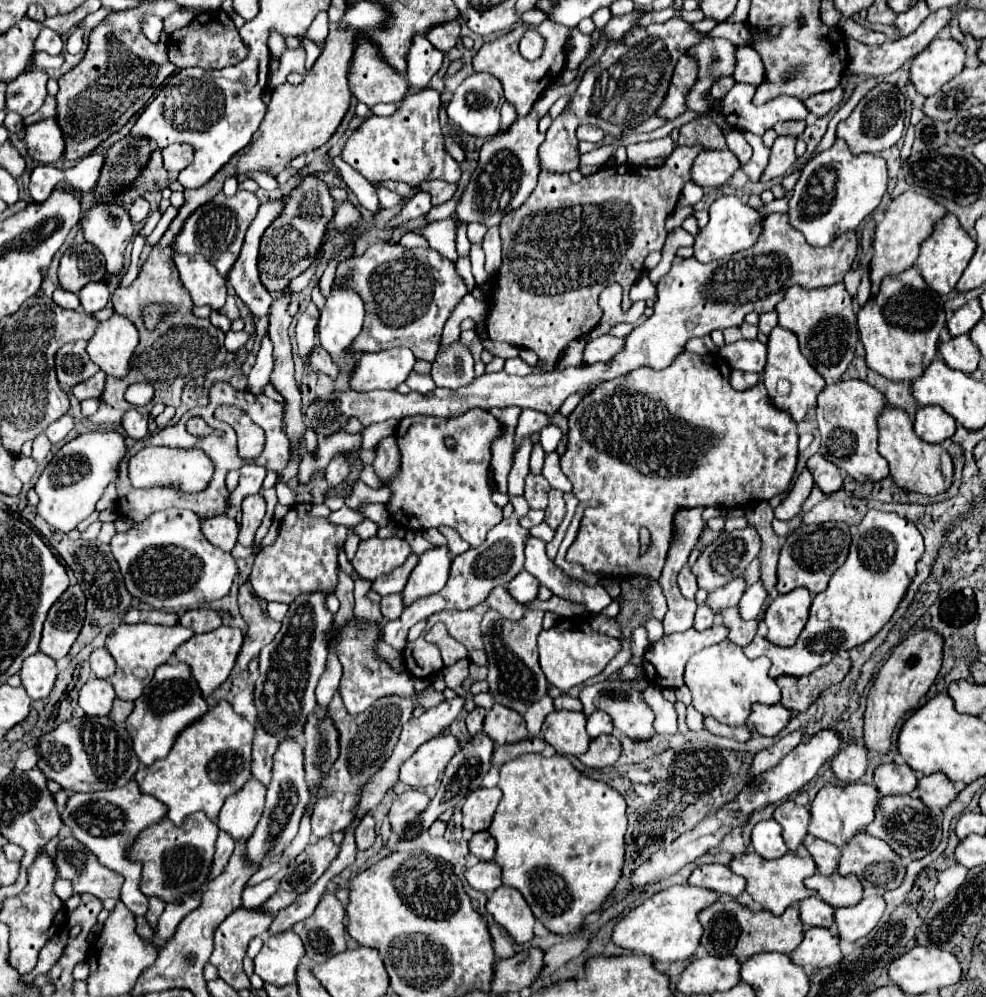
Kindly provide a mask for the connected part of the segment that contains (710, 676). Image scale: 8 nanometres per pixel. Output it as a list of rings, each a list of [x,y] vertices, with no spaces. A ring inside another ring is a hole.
[[[723,640],[707,650],[701,650],[687,662],[687,668],[685,668],[685,684],[693,694],[695,710],[731,728],[745,726],[753,704],[773,706],[773,704],[779,704],[781,700],[779,686],[775,684],[775,680],[767,676],[769,666],[771,662],[767,656],[749,660],[743,654],[743,650],[735,646],[731,640]]]

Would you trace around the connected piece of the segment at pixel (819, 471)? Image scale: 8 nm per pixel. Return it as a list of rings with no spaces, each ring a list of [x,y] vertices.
[[[819,452],[809,458],[807,468],[811,470],[811,474],[813,474],[813,478],[815,478],[815,484],[817,484],[825,494],[833,494],[833,492],[837,492],[837,490],[843,488],[843,476],[841,476],[839,468],[837,468],[833,462],[825,460]]]

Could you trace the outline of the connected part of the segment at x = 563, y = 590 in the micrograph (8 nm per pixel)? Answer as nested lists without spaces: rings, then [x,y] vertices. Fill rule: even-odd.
[[[533,536],[527,540],[525,546],[525,570],[537,576],[539,582],[547,586],[555,596],[585,606],[589,614],[599,614],[605,606],[611,604],[611,596],[601,584],[589,586],[583,580],[569,578],[547,558],[543,540]]]

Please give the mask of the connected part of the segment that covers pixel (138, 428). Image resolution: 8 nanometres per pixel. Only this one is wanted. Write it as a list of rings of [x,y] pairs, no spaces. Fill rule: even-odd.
[[[127,410],[127,414],[123,414],[121,418],[121,426],[125,430],[125,434],[133,440],[143,440],[147,436],[147,416],[137,412],[137,410]]]

